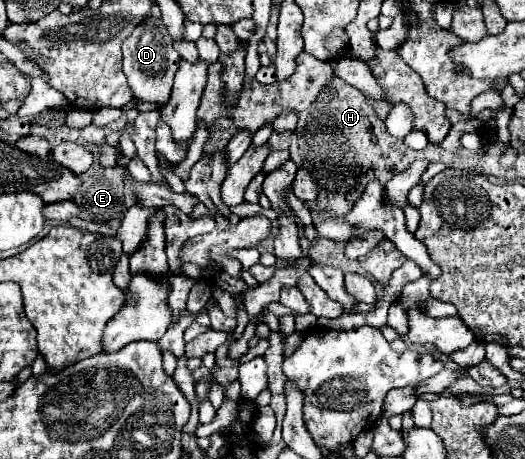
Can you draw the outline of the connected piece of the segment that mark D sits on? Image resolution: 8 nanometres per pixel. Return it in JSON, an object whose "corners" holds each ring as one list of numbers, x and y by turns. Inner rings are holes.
{"corners":[[147,17,147,21,137,25,135,31,123,41,123,71,127,75,133,97,139,103,165,105,171,97,173,77,177,73,179,63,181,55,173,49,173,41,161,19]]}

